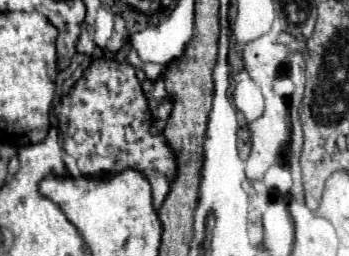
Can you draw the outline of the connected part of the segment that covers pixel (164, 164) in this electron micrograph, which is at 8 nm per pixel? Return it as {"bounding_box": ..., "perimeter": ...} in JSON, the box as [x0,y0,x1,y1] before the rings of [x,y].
{"bounding_box":[55,61,177,207],"perimeter":[[[95,61],[83,71],[73,89],[55,107],[57,131],[63,137],[63,151],[77,161],[83,175],[119,173],[127,167],[143,171],[153,187],[153,205],[161,207],[177,175],[175,151],[163,131],[155,125],[149,101],[135,75],[135,67],[109,61],[99,67]]]}

